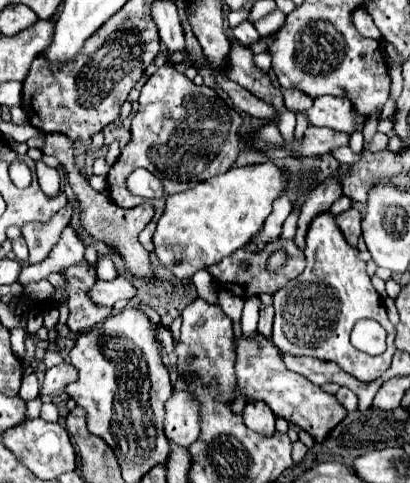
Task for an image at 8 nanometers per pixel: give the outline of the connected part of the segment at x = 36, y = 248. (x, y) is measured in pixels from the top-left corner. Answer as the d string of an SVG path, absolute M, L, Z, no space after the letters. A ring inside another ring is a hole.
M63 206L47 224L29 222L21 228L27 246L29 246L29 262L41 262L49 256L51 248L57 244L61 230L69 224L73 214L73 206Z

